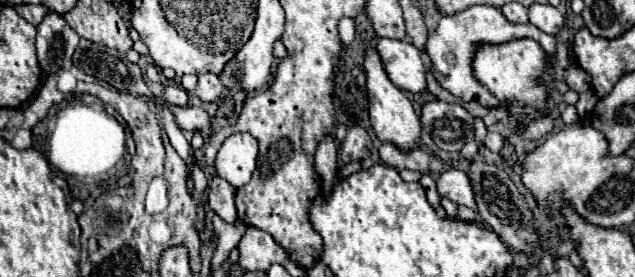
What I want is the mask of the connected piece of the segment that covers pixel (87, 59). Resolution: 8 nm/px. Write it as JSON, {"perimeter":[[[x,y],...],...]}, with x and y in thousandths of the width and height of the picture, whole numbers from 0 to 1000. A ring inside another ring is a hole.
{"perimeter":[[[128,141],[124,170],[115,191],[115,235],[128,249],[131,264],[146,271],[156,292],[165,292],[187,329],[203,329],[206,343],[241,350],[225,292],[225,264],[219,235],[206,227],[197,206],[197,191]]]}

